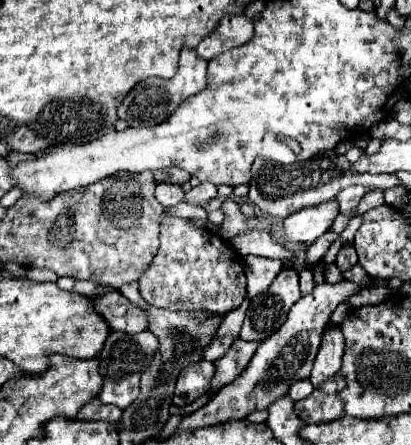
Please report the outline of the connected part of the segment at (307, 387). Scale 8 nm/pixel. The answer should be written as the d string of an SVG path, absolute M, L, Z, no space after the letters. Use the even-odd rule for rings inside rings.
M299 380L299 382L295 382L295 384L291 386L289 396L291 396L293 400L303 400L303 398L307 398L313 390L315 390L315 388L313 388L313 384L311 384L309 380Z

